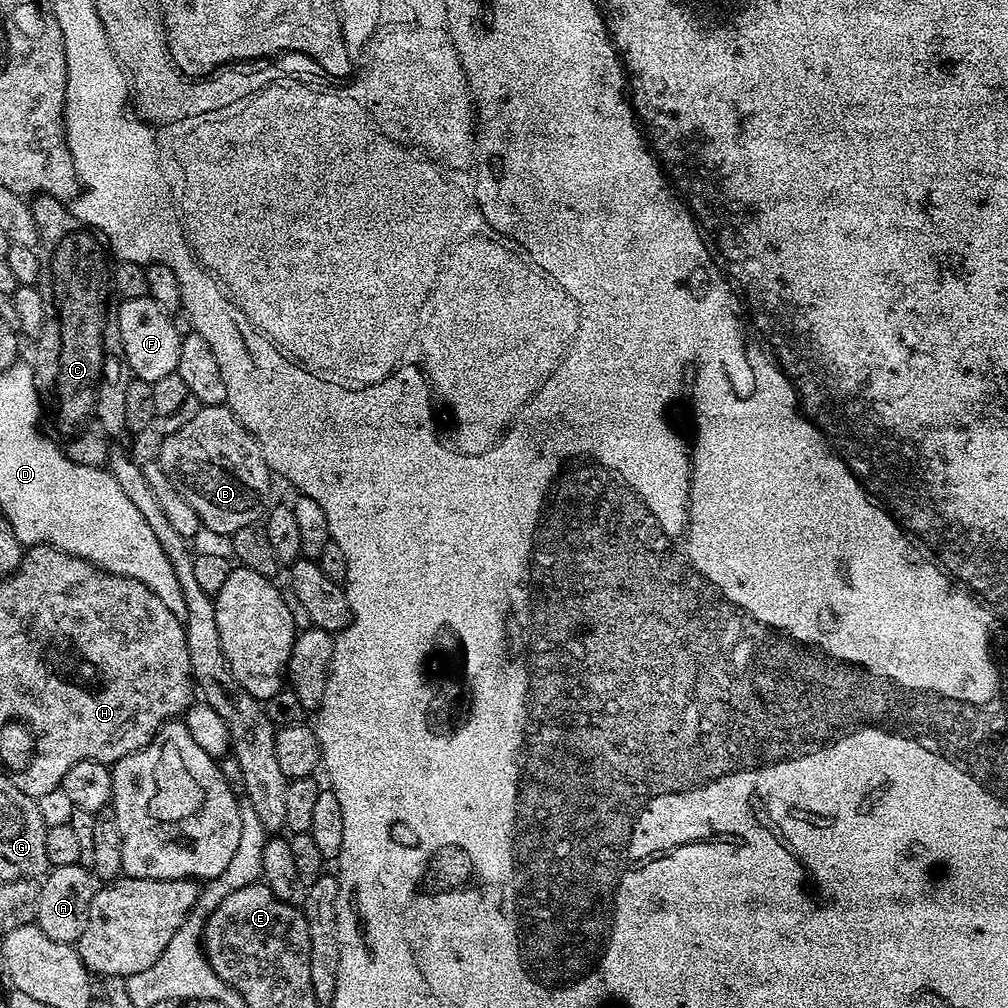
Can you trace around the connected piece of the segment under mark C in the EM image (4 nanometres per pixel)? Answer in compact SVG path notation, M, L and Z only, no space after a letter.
M38 194L31 199L34 222L40 231L38 251L40 254L40 283L42 306L46 306L46 322L40 335L35 337L36 389L46 420L52 423L46 435L60 451L76 464L107 465L110 443L115 436L126 432L126 386L130 379L128 365L124 363L122 338L116 317L114 289L110 271L110 252L105 241L87 224L76 217L65 201L52 195Z

